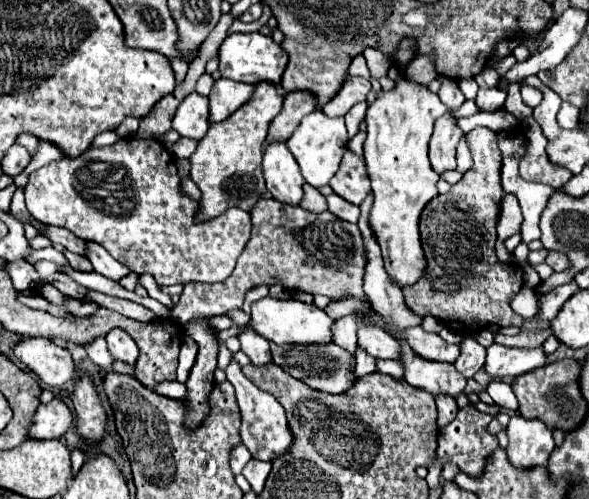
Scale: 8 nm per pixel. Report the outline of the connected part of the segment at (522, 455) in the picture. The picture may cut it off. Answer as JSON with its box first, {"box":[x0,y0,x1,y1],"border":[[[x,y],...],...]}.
{"box":[507,416,555,468],"border":[[[513,416],[507,424],[507,458],[515,468],[547,466],[555,448],[552,431],[541,420]]]}

